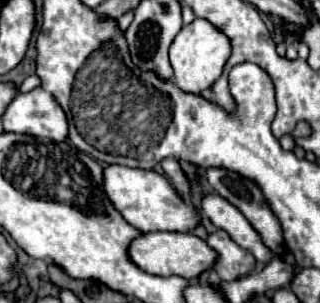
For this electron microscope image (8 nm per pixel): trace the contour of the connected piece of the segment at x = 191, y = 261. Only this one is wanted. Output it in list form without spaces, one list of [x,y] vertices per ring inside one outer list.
[[[149,232],[135,238],[129,246],[131,260],[145,272],[155,276],[181,276],[197,282],[203,272],[211,272],[217,262],[217,252],[207,246],[205,240],[189,232]]]

